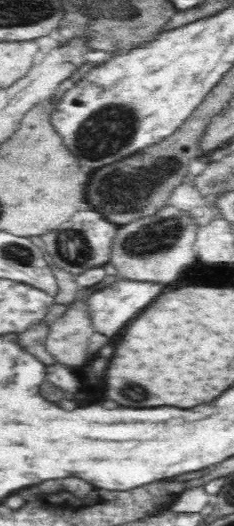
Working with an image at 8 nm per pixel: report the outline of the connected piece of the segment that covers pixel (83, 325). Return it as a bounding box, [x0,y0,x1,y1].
[44,300,93,370]

